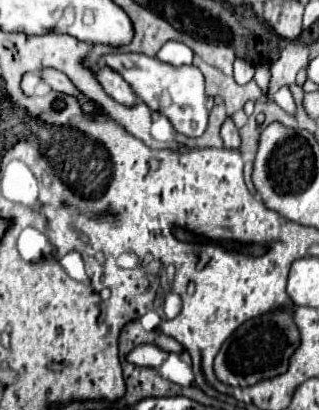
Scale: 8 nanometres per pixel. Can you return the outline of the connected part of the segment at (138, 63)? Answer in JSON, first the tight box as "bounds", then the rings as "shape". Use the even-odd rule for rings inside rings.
{"bounds":[103,54,207,136],"shape":[[[113,54],[103,56],[103,62],[117,70],[129,86],[143,98],[143,102],[157,110],[159,114],[167,116],[173,128],[183,136],[201,136],[207,128],[207,96],[205,96],[205,84],[203,74],[197,66],[171,66],[157,58],[149,58],[143,54]]]}

